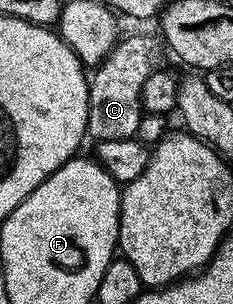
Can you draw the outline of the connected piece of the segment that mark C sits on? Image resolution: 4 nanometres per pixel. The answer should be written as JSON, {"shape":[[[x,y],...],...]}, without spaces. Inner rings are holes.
{"shape":[[[132,34],[119,39],[115,49],[91,73],[87,94],[87,135],[95,141],[120,140],[135,137],[138,121],[141,120],[141,88],[146,78],[152,74],[156,63],[154,60],[162,51],[162,44],[157,35]]]}

